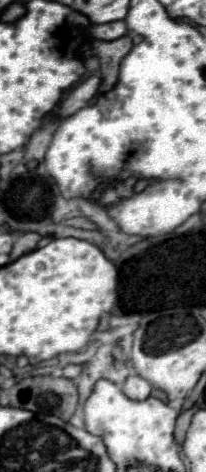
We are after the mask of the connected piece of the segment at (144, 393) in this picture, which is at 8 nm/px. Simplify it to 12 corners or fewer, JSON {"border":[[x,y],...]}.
{"border":[[131,375],[123,393],[143,401],[151,395],[151,385],[139,375]]}

